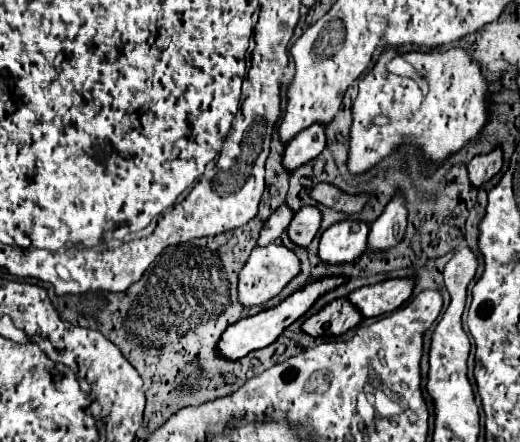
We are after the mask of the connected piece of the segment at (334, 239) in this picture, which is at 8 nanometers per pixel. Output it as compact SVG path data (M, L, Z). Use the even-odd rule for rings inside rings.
M342 220L332 224L320 240L320 258L328 264L352 262L356 260L368 246L368 222L358 220Z

